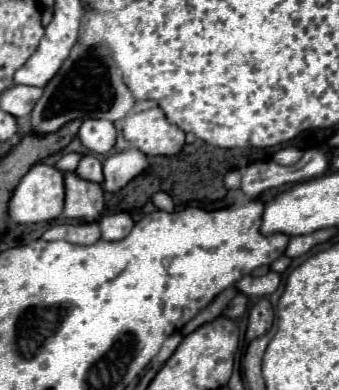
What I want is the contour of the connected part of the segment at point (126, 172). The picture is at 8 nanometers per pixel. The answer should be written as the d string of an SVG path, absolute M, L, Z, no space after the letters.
M126 149L120 153L112 153L106 157L102 163L102 173L104 173L104 191L118 191L122 189L128 181L132 181L136 175L140 175L148 167L146 155L134 149Z

